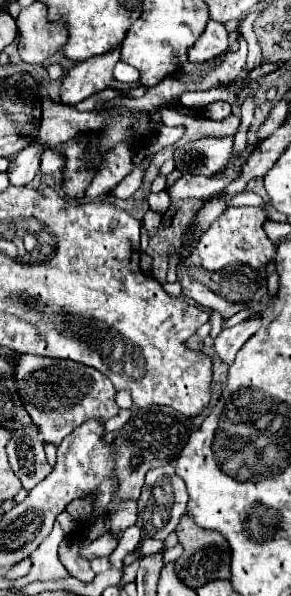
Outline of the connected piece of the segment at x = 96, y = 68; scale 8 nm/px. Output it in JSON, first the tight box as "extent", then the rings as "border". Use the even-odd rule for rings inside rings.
{"extent":[61,47,139,105],"border":[[[115,47],[103,55],[95,55],[77,63],[65,77],[61,85],[61,101],[65,105],[77,105],[79,101],[99,93],[103,89],[128,90],[136,88],[139,80],[130,84],[118,82],[113,78],[113,67],[119,61],[121,47]]]}

